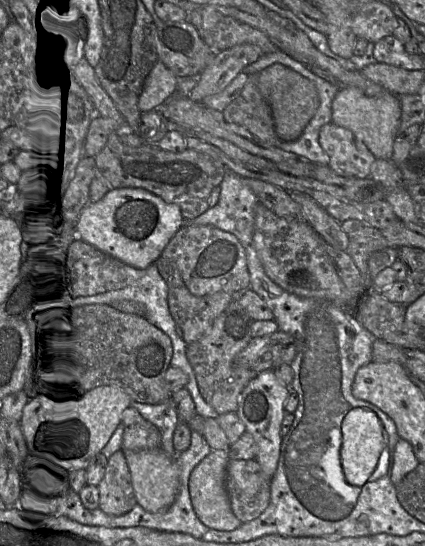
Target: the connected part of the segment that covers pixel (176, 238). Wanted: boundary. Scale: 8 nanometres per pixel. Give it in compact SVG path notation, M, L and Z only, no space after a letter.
M183 224L167 243L161 257L176 263L186 287L195 296L216 292L239 295L250 286L243 246L233 234L214 226Z

